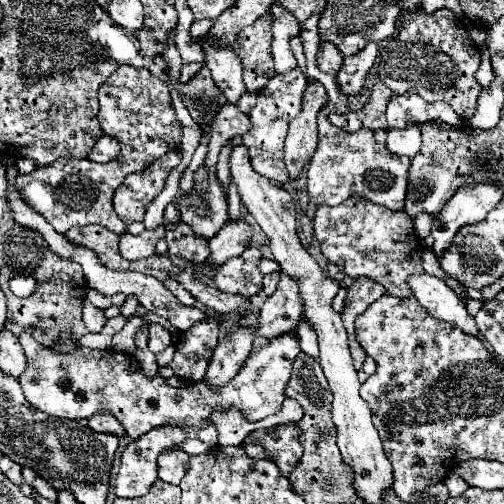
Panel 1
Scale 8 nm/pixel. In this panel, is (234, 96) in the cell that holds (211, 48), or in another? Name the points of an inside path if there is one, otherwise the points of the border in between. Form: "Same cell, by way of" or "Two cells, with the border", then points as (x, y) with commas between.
Same cell, by way of (237, 91)

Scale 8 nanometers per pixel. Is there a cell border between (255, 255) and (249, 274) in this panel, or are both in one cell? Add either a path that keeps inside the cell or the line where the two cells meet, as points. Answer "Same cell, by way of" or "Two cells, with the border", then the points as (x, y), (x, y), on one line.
Same cell, by way of (250, 264)

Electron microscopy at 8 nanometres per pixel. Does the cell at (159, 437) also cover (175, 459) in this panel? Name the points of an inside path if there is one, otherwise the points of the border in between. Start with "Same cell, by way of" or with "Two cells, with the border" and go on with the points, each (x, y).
Two cells, with the border (158, 479), (158, 466), (160, 454), (169, 451), (169, 449), (182, 449)

